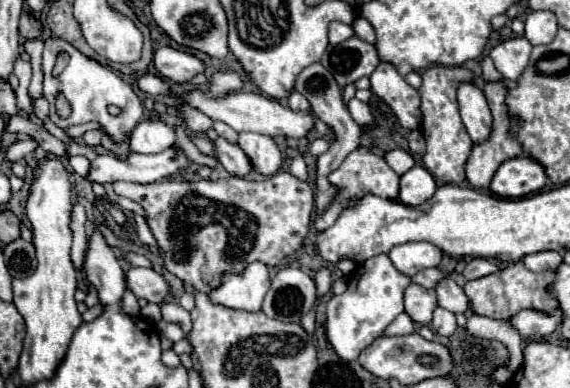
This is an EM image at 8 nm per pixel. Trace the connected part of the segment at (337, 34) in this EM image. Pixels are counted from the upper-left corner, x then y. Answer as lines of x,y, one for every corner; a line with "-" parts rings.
332,22
332,24
330,24
330,30
328,30
330,44
340,44
342,40
348,40
350,36
354,36
352,26
342,24
342,22

